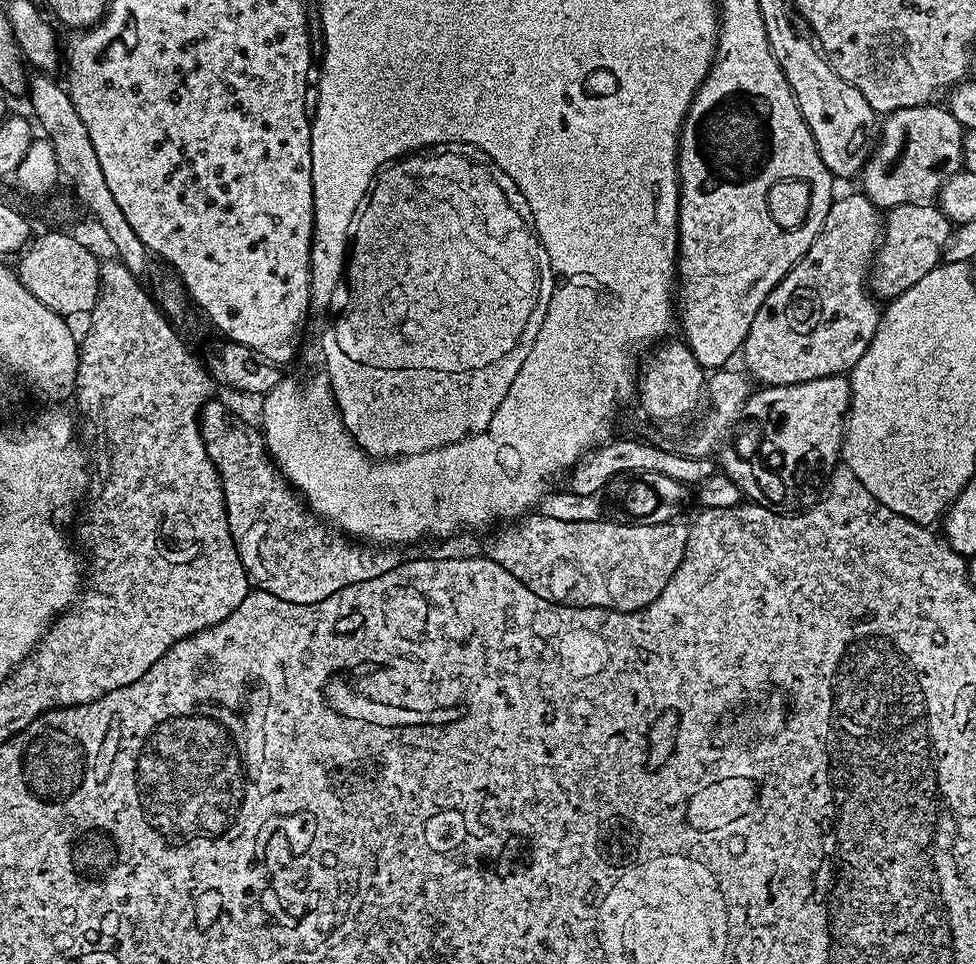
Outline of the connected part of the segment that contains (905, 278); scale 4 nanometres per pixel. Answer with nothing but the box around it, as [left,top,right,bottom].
[870,203,953,302]

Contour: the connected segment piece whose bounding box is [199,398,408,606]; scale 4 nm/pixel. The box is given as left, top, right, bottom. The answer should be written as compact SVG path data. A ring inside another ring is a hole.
M219 398L204 405L199 421L205 449L215 458L222 480L232 541L253 589L270 592L294 606L306 606L346 586L397 571L404 562L407 545L383 548L353 542L313 515L269 456L261 429L247 424Z

